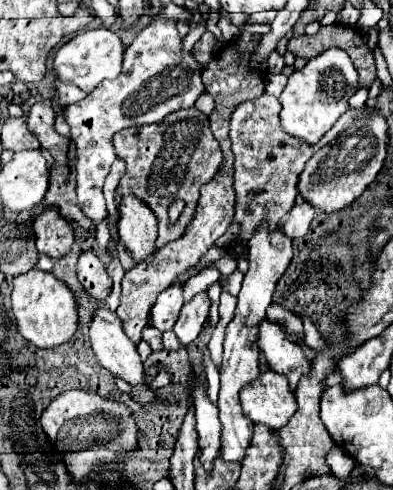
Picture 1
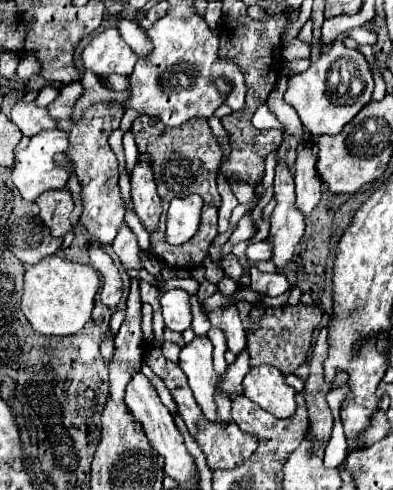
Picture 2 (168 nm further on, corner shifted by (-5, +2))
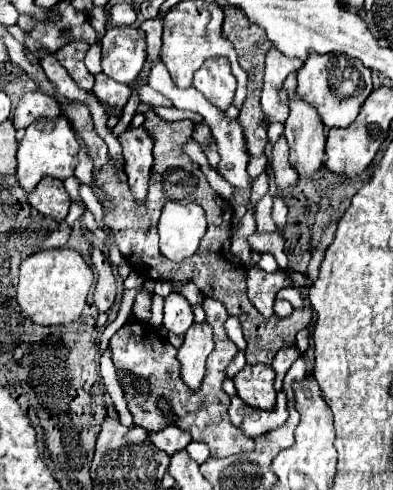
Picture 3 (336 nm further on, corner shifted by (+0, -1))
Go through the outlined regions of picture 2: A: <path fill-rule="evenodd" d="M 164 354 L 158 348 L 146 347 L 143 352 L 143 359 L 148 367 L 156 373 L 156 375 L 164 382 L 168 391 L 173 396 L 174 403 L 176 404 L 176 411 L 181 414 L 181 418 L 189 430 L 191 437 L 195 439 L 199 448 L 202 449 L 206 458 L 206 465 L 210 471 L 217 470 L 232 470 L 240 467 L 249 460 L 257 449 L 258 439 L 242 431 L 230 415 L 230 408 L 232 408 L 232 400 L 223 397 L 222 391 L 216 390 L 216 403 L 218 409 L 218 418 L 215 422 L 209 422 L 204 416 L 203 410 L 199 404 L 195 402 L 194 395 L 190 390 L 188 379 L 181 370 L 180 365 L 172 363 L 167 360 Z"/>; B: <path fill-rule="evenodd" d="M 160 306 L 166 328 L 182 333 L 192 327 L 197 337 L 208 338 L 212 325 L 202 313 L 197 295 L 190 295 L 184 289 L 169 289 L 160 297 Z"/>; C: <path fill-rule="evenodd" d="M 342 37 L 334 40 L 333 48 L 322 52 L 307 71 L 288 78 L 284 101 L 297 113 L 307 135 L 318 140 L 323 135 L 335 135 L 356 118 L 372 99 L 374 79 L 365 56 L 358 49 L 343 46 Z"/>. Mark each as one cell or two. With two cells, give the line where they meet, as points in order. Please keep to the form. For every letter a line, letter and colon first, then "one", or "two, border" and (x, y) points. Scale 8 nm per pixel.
A: one
B: two, border (190, 295), (190, 311), (190, 326)
C: one

